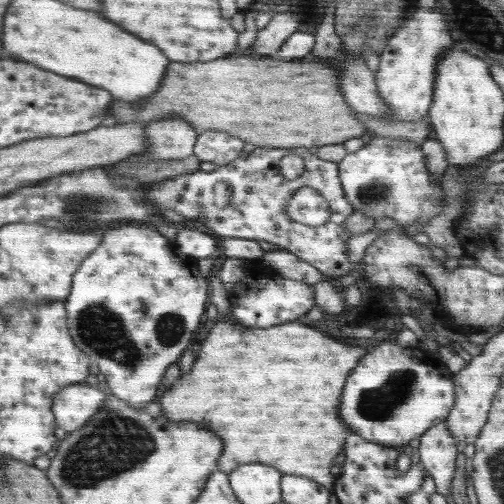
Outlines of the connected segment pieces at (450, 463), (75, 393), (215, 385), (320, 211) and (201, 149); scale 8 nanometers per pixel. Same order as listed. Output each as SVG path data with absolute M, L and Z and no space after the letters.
M446 419L420 436L418 456L420 463L435 480L436 493L449 497L458 467L458 450Z
M86 384L64 388L56 394L55 400L52 400L56 423L67 432L79 430L102 410L106 396L102 390Z
M218 261L214 264L214 269L209 277L209 284L211 285L211 300L212 303L217 307L217 312L220 317L227 316L221 321L215 320L216 324L210 329L207 334L207 338L200 348L200 356L196 358L196 362L192 365L190 372L182 372L178 382L174 382L174 385L170 386L168 390L162 392L156 400L163 407L163 410L168 408L168 414L164 412L164 415L172 416L172 421L176 420L194 420L198 424L208 424L208 428L216 428L216 432L224 432L224 440L228 440L228 452L224 452L223 456L220 456L219 464L216 464L216 470L230 474L243 464L248 462L260 462L266 465L272 465L272 467L283 472L284 475L304 476L306 478L312 478L314 482L321 483L322 486L326 486L328 489L332 489L336 480L336 477L330 473L330 467L333 465L334 460L338 456L338 452L343 450L346 440L346 434L348 434L348 428L342 420L334 420L334 418L340 418L338 416L338 406L340 406L340 396L342 396L342 388L346 384L346 378L350 376L350 366L356 368L358 366L358 360L362 356L366 356L369 350L366 348L360 348L360 346L352 346L352 344L346 344L342 340L336 340L316 328L310 328L306 324L300 324L300 322L293 321L286 324L279 324L268 328L246 328L240 324L234 324L231 322L229 317L230 307L230 292L226 291L222 280L219 278L221 264Z
M309 186L296 190L284 203L284 210L290 220L308 226L323 225L328 221L331 213L326 198Z
M208 130L197 135L193 155L198 157L200 162L212 162L219 168L241 156L245 143L226 132Z

